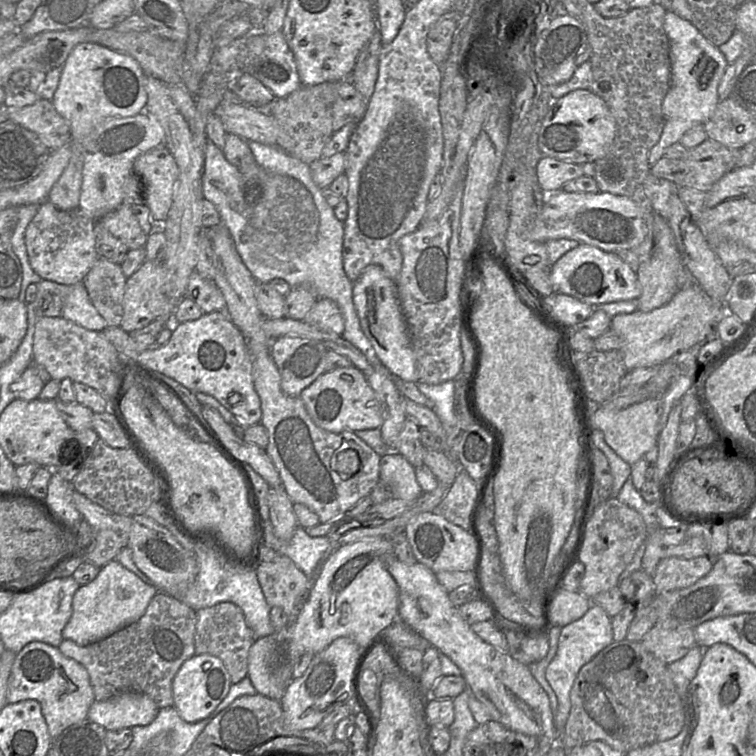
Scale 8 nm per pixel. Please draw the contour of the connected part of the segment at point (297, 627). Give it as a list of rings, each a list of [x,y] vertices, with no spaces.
[[[389,537],[366,538],[340,545],[323,564],[300,614],[281,631],[256,639],[248,654],[248,677],[257,693],[280,701],[292,680],[294,663],[305,653],[316,654],[339,637],[352,638],[360,648],[367,646],[384,629],[399,620],[399,589],[386,567],[386,556],[393,554]]]

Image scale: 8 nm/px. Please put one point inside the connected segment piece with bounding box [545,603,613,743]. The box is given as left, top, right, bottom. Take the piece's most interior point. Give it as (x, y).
(579, 642)

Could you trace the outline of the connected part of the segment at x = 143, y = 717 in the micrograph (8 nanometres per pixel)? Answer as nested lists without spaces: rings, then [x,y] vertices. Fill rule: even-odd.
[[[125,691],[107,700],[97,701],[88,710],[87,719],[106,730],[119,730],[150,724],[159,707],[145,693]]]

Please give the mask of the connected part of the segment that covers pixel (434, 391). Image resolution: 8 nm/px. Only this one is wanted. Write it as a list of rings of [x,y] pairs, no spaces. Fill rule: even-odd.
[[[449,380],[438,385],[418,383],[419,390],[433,403],[432,410],[440,419],[445,431],[457,427],[454,411],[455,382]]]

